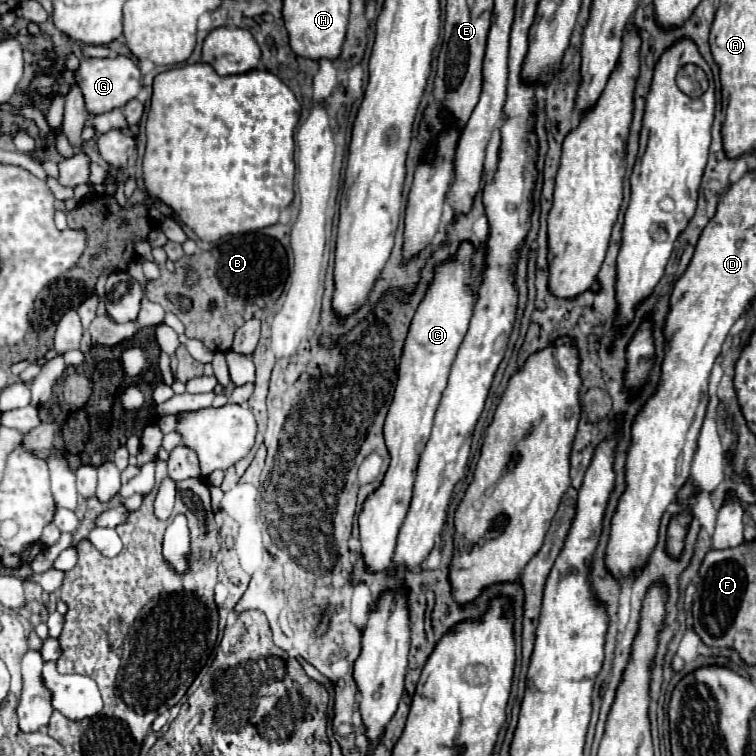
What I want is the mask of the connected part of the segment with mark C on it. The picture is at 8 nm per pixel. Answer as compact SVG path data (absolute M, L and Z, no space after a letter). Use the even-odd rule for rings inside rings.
M463 241L453 259L435 265L433 281L413 315L405 339L395 395L385 421L385 443L391 453L391 465L385 473L383 485L365 501L363 511L359 515L361 551L371 571L383 571L393 563L397 533L411 503L419 455L427 445L433 417L439 407L443 389L447 385L451 363L467 333L471 311L475 305L473 255L475 255L473 243Z

